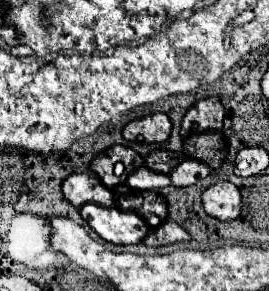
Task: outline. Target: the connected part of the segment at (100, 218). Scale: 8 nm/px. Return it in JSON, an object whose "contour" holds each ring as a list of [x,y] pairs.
{"contour":[[[88,202],[80,208],[80,216],[102,240],[112,244],[138,244],[150,230],[140,216],[116,206],[106,208]]]}

